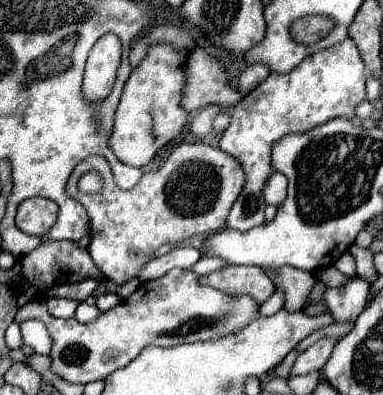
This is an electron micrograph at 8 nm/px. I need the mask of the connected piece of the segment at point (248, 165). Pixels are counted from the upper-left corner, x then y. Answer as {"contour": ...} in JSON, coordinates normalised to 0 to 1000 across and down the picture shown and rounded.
{"contour":[[[901,99],[859,124],[796,144],[775,175],[728,190],[708,185],[681,215],[671,215],[650,241],[640,241],[619,266],[587,271],[603,296],[603,316],[577,342],[577,377],[614,397],[640,433],[640,468],[629,494],[603,524],[593,549],[593,575],[645,585],[692,559],[692,504],[687,468],[708,448],[708,377],[713,367],[765,337],[802,337],[822,316],[854,311],[880,296],[922,301],[927,271],[953,256],[953,165],[922,99]]]}

